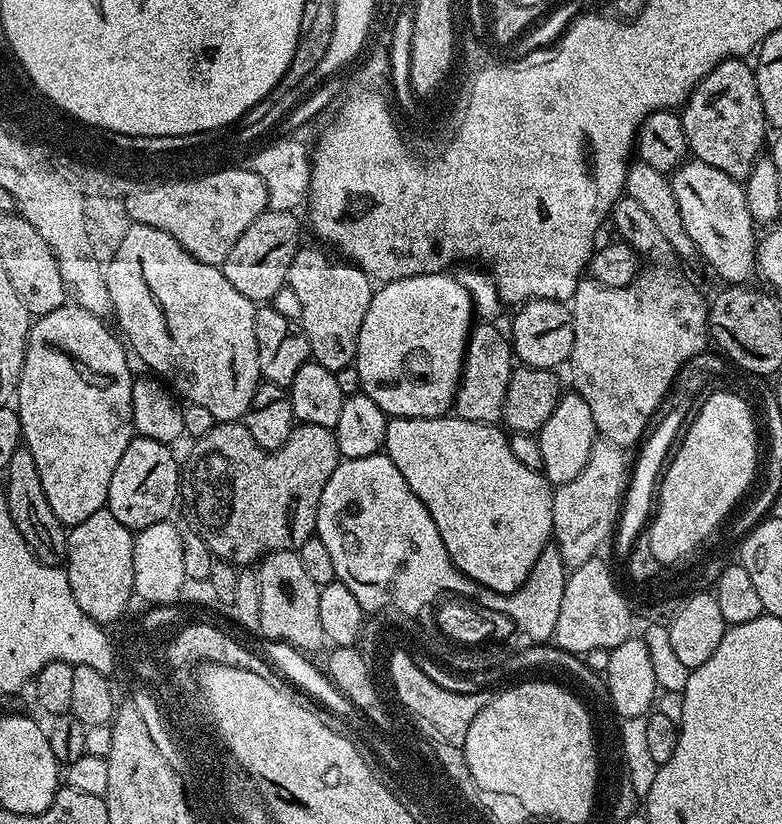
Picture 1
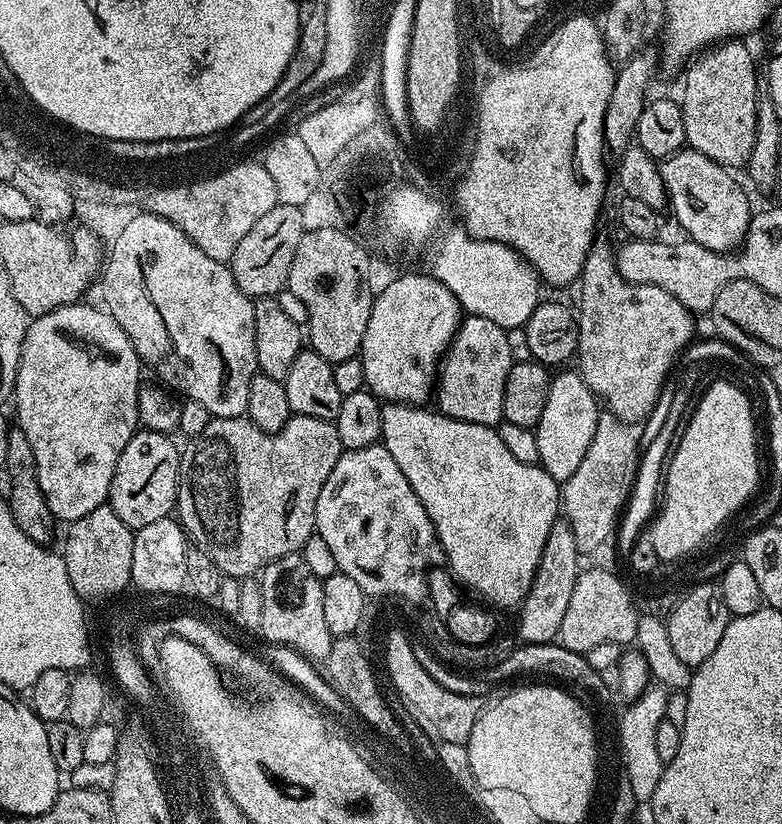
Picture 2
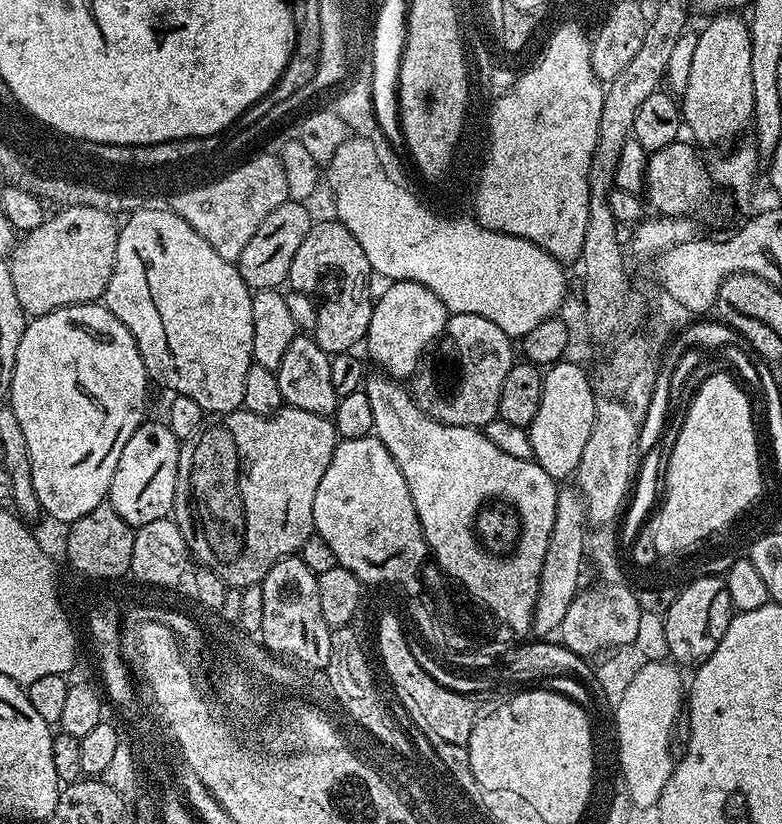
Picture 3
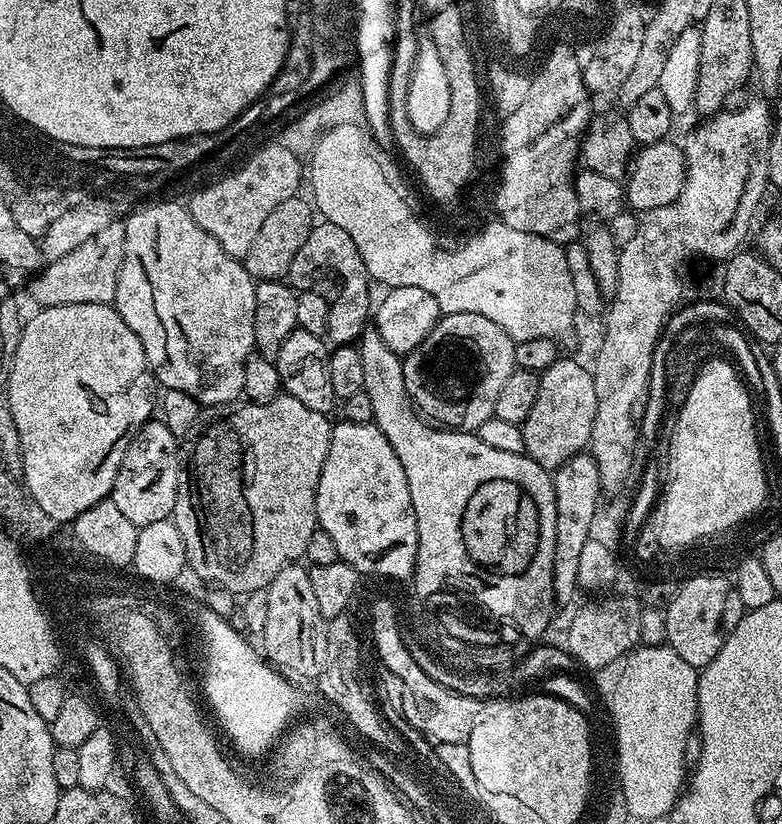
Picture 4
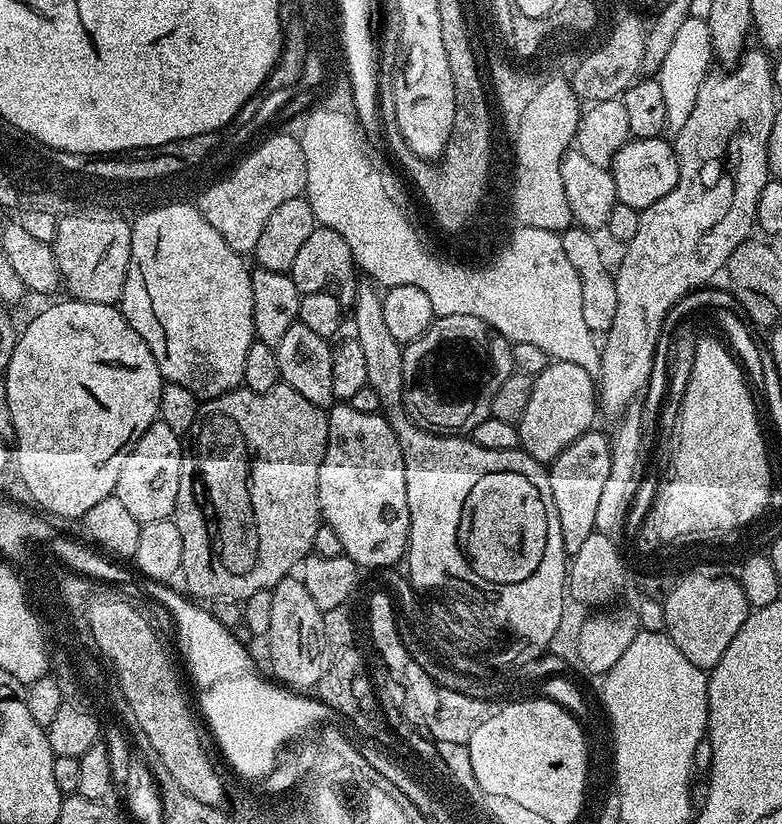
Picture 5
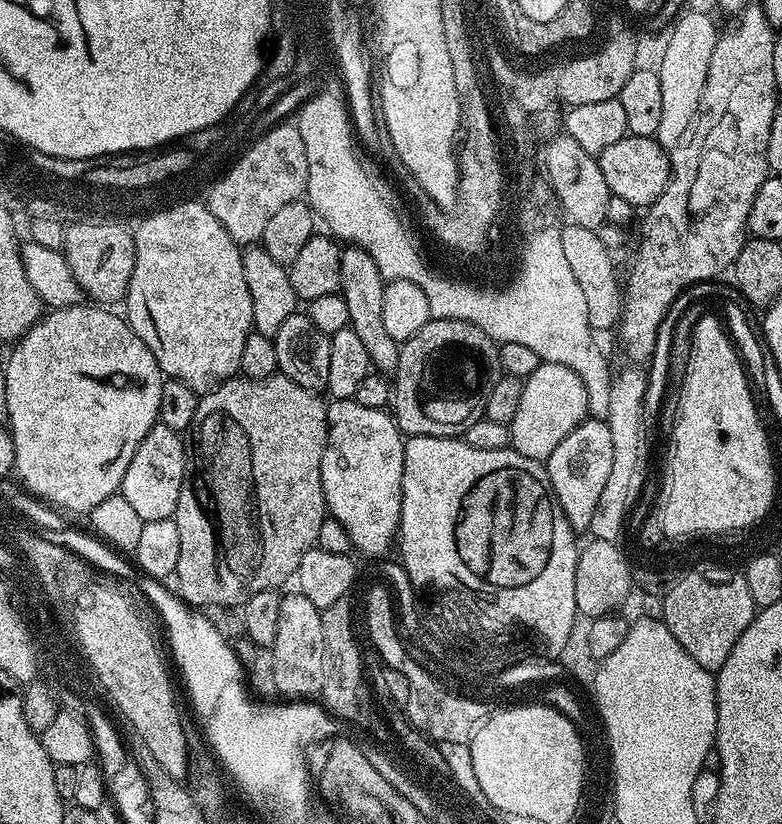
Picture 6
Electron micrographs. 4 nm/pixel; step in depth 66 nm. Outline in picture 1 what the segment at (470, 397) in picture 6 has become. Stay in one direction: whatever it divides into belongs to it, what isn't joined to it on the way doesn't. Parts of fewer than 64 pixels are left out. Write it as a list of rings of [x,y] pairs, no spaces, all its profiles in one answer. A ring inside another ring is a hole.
[[[480,322],[473,327],[468,348],[464,352],[464,369],[460,371],[460,384],[456,388],[455,415],[479,424],[501,423],[506,402],[506,386],[510,386],[514,353],[507,335],[495,328],[495,323]]]

